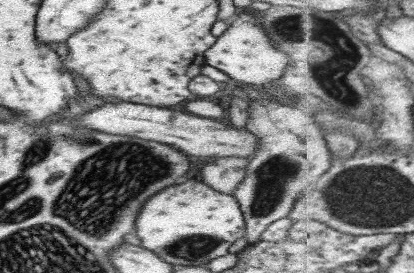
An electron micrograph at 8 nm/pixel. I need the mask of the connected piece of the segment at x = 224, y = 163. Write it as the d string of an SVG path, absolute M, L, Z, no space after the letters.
M220 157L201 168L200 178L211 189L232 195L236 186L244 179L248 157Z

